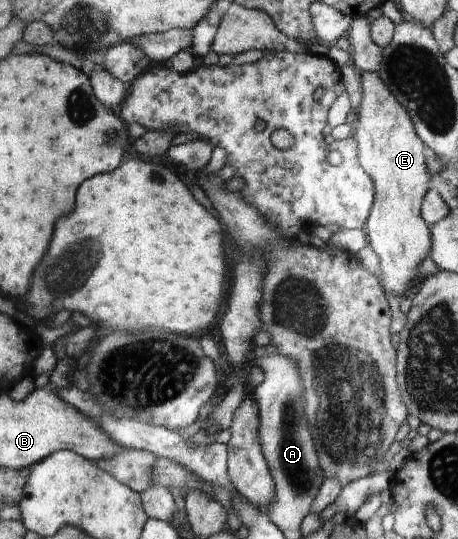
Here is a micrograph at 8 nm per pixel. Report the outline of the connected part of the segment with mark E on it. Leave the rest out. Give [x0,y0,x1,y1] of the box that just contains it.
[352,70,433,298]

